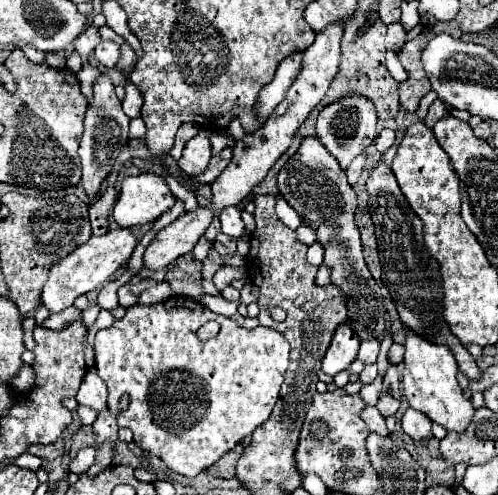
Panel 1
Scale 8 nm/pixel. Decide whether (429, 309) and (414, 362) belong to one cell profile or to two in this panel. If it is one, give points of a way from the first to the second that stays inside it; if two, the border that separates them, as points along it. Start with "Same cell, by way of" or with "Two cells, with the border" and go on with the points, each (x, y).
Two cells, with the border (406, 330), (413, 331), (419, 337), (424, 337), (429, 343), (446, 345), (455, 356), (458, 371)

